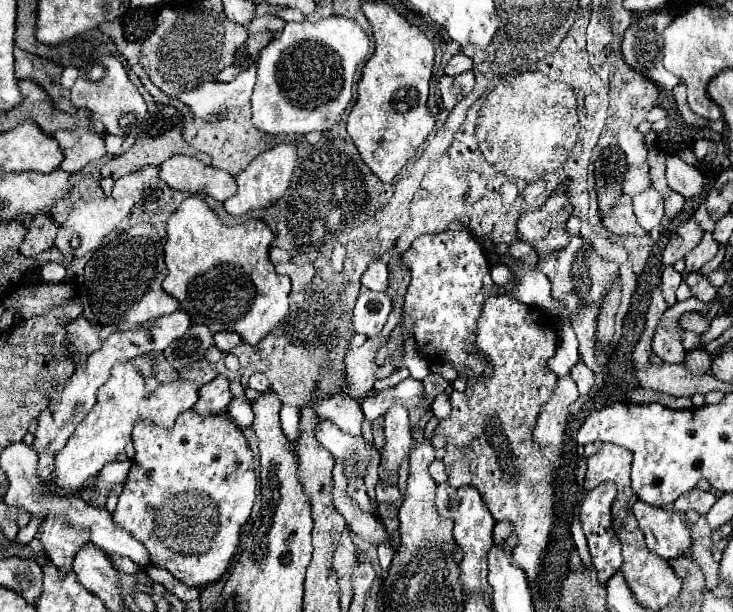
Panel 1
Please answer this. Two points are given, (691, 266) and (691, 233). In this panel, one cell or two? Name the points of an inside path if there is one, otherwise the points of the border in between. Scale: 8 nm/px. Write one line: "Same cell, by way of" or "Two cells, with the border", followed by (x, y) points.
Two cells, with the border (685, 259), (685, 255), (689, 254), (692, 250), (694, 250), (694, 248), (696, 248), (696, 246), (698, 246), (698, 244), (702, 241), (705, 232)

